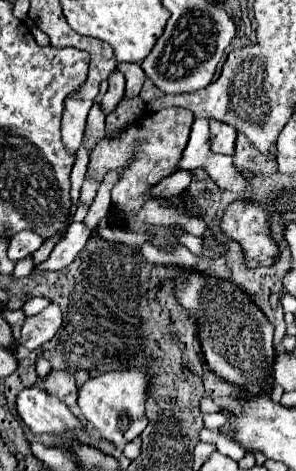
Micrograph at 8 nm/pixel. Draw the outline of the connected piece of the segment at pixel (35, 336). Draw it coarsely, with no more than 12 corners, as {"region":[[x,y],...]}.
{"region":[[59,306],[25,318],[19,344],[35,350],[61,326]]}

